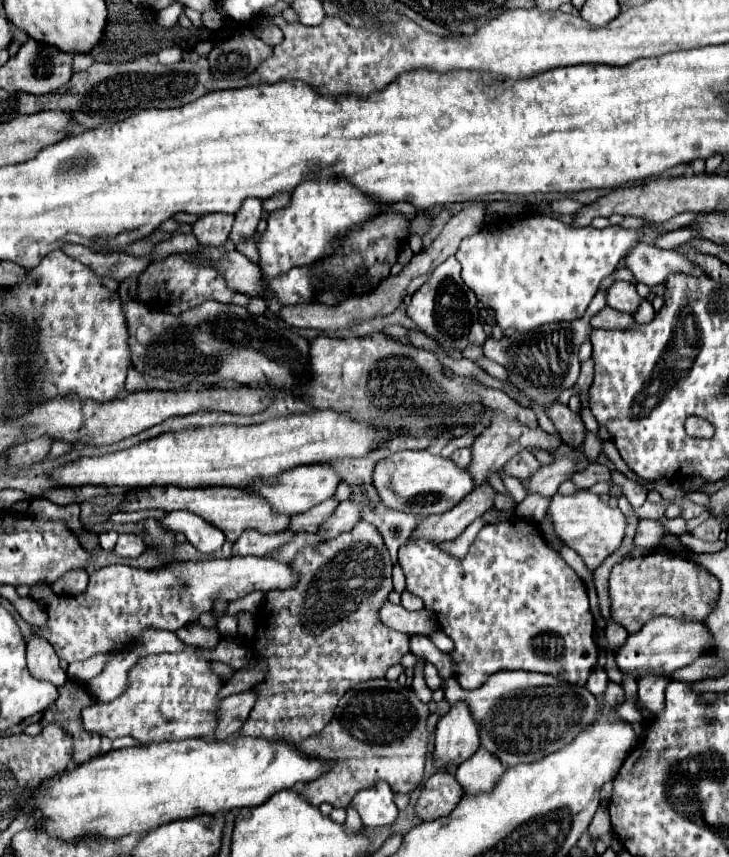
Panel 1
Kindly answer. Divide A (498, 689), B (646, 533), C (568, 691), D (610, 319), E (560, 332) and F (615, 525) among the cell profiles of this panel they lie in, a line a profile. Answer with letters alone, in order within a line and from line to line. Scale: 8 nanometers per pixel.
A C
B
D
E
F

